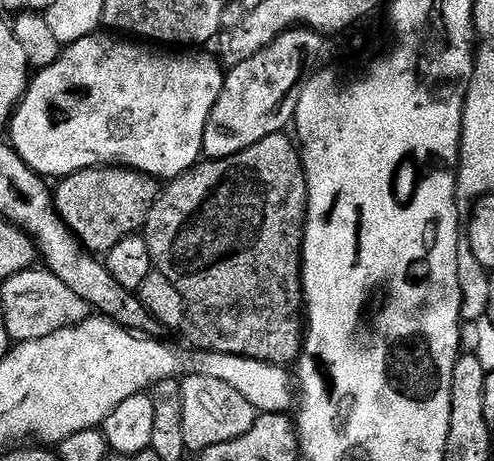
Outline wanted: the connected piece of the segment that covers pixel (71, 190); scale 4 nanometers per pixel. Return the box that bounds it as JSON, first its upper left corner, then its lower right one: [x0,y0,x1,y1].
[53,166,160,256]

